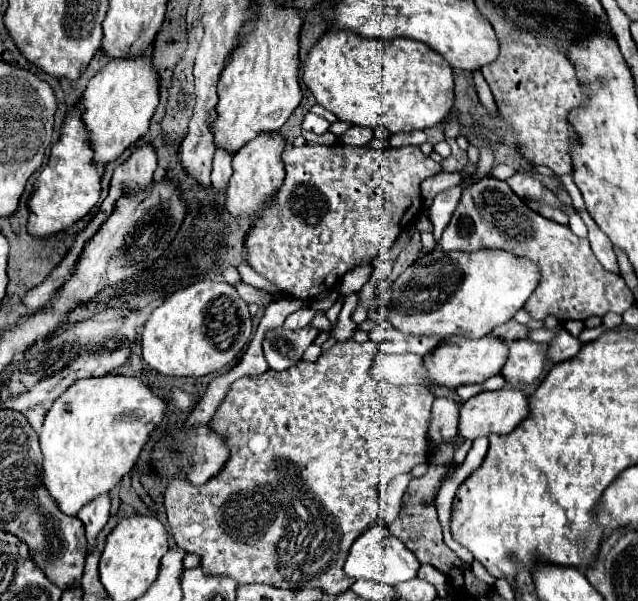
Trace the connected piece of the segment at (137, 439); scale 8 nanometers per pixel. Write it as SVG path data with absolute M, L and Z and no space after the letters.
M97 376L77 380L49 408L39 444L43 452L43 486L67 516L77 512L101 494L111 492L133 468L153 428L165 416L165 402L159 400L139 378Z

